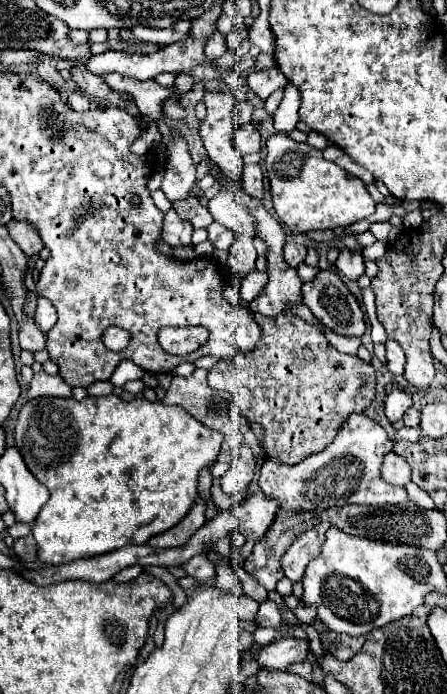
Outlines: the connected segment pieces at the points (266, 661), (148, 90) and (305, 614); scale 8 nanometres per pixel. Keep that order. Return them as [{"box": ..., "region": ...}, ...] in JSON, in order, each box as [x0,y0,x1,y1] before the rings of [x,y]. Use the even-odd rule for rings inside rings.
[{"box":[258,637,308,671],"region":[[[286,637],[262,647],[258,653],[258,665],[270,671],[288,671],[292,663],[306,661],[306,653],[308,641]]]},{"box":[100,73,172,125],"region":[[[106,73],[106,75],[100,75],[100,77],[112,89],[116,89],[120,93],[130,93],[134,97],[140,113],[146,115],[154,125],[158,125],[160,119],[164,119],[162,101],[166,101],[170,97],[172,87],[162,87],[154,79],[138,81],[134,77],[122,77],[120,73]]]},{"box":[284,595,316,625],"region":[[[288,595],[288,597],[284,597],[284,601],[286,601],[286,605],[288,605],[288,609],[296,615],[296,619],[300,621],[300,623],[306,623],[306,625],[312,625],[314,621],[316,621],[316,609],[314,607],[310,607],[310,605],[304,605],[300,599],[296,599],[294,595]]]}]

